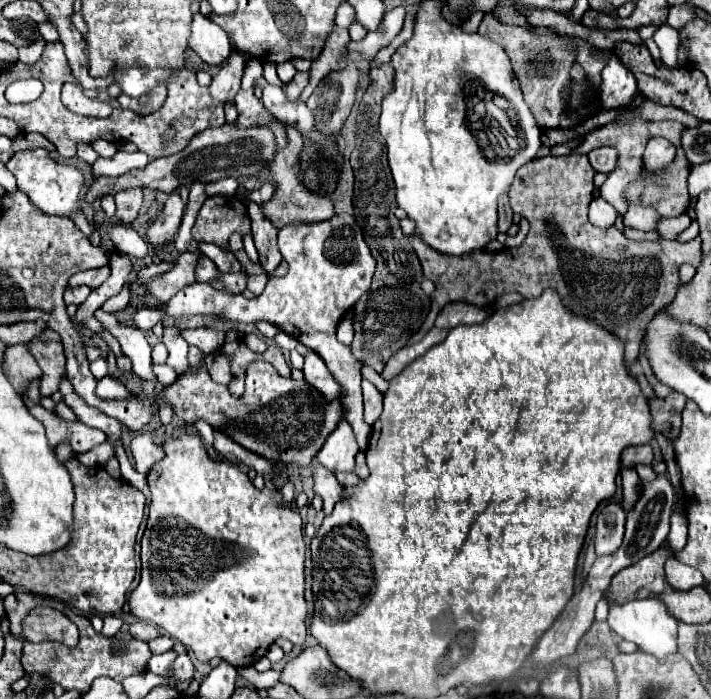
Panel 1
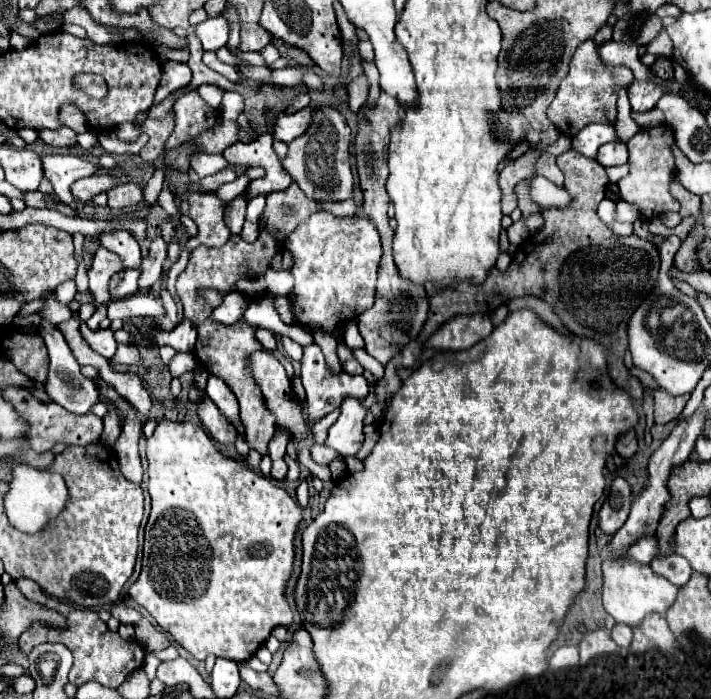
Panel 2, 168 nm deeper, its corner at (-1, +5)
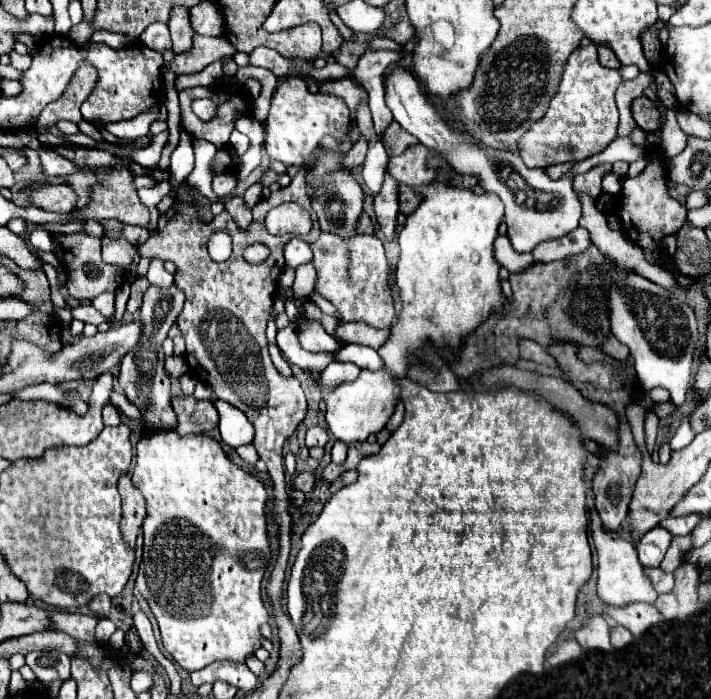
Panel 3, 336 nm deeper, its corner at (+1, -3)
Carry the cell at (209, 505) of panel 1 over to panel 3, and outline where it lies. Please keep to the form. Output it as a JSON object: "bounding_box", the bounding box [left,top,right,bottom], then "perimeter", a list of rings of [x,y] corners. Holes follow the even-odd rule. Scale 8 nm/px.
{"bounding_box":[132,430,272,672],"perimeter":[[[162,430],[162,432],[154,432],[154,434],[140,434],[138,436],[138,444],[136,444],[136,468],[132,472],[132,480],[136,484],[136,488],[140,488],[140,492],[146,498],[146,520],[142,524],[144,530],[144,556],[140,562],[140,572],[136,578],[136,588],[140,590],[140,594],[146,598],[152,614],[158,620],[160,626],[160,634],[162,634],[162,644],[164,650],[188,672],[192,670],[202,670],[204,666],[216,662],[216,660],[234,660],[234,662],[244,662],[246,656],[254,654],[258,648],[262,648],[260,644],[260,626],[270,622],[270,614],[262,602],[262,580],[266,574],[266,568],[272,560],[272,552],[270,552],[270,536],[268,536],[268,518],[266,518],[266,502],[268,502],[268,492],[264,488],[264,484],[248,474],[246,470],[238,468],[236,464],[232,464],[226,454],[222,452],[220,444],[206,436],[174,436],[174,432],[170,430]]]}

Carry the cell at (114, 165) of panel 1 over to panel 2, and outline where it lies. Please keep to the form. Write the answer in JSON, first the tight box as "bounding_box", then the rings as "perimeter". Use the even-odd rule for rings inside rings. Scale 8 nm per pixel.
{"bounding_box":[42,154,96,215],"perimeter":[[[44,154],[42,170],[61,201],[69,205],[76,215],[79,215],[76,201],[70,192],[70,186],[74,180],[91,176],[96,167],[88,162],[82,162],[82,159],[76,155]]]}

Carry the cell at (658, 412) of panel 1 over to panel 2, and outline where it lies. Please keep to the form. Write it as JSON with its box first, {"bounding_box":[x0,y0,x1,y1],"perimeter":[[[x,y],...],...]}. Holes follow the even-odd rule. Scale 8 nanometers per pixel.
{"bounding_box":[654,388,690,424],"perimeter":[[[662,388],[656,390],[654,392],[654,422],[656,424],[666,424],[666,422],[676,420],[680,416],[680,412],[684,410],[688,400],[690,400],[690,394],[672,396]]]}

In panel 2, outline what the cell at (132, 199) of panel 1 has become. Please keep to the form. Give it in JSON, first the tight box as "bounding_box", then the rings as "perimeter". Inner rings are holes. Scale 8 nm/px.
{"bounding_box":[108,184,142,210],"perimeter":[[[124,184],[124,186],[114,186],[110,188],[108,194],[108,206],[114,210],[126,210],[126,208],[134,208],[136,204],[140,204],[142,200],[142,190],[134,184]]]}

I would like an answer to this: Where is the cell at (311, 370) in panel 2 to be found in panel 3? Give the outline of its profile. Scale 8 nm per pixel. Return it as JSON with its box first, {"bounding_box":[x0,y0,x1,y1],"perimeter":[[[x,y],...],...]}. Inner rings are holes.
{"bounding_box":[306,424,328,448],"perimeter":[[[316,424],[312,428],[308,428],[306,432],[306,446],[312,448],[312,446],[324,446],[328,442],[328,432],[324,426]]]}

